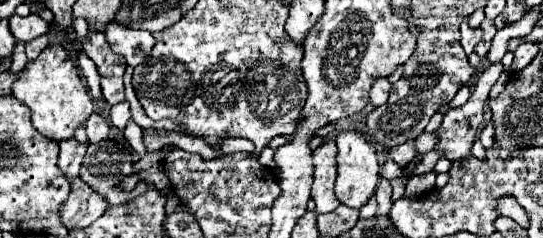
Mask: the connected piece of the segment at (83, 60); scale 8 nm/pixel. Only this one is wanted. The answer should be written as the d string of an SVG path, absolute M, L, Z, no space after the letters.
M75 52L75 58L77 58L77 64L81 68L81 74L85 76L87 80L87 86L89 86L89 92L93 98L101 98L101 86L99 86L99 72L97 72L97 66L93 64L93 60L85 54L85 52Z

